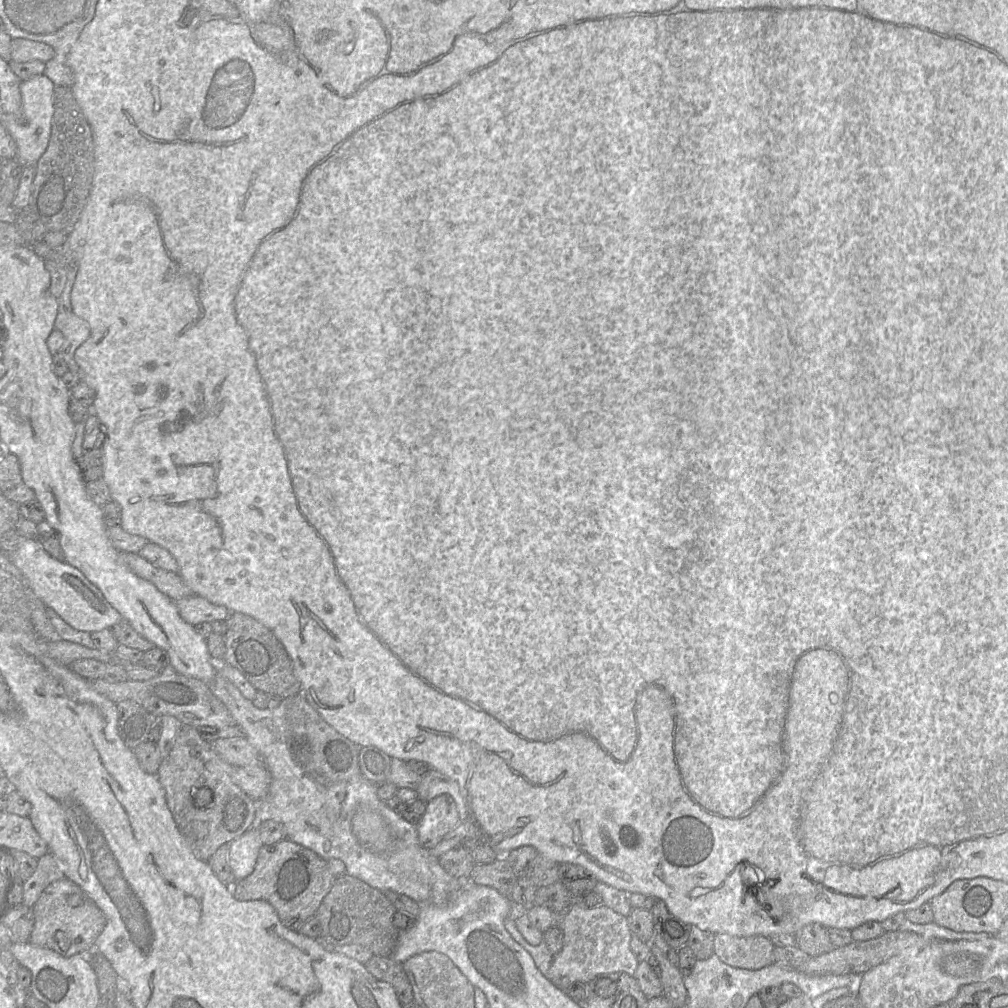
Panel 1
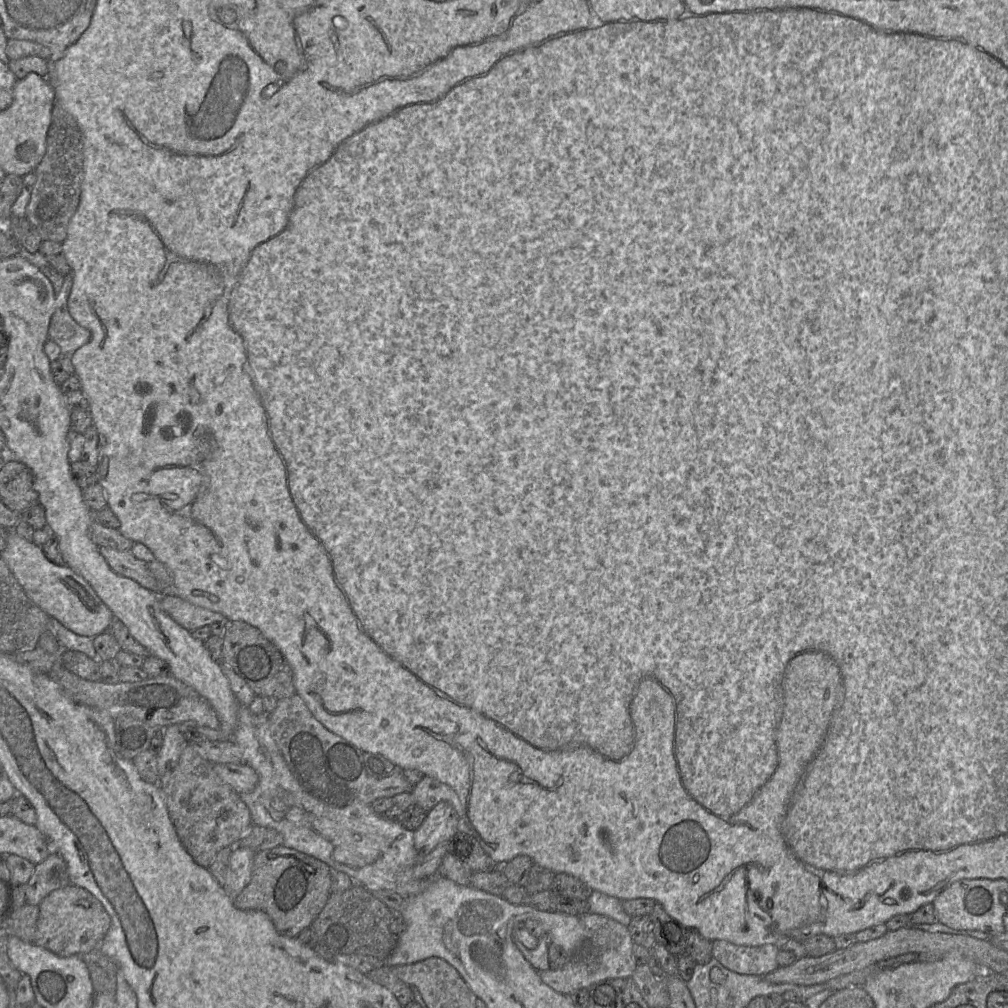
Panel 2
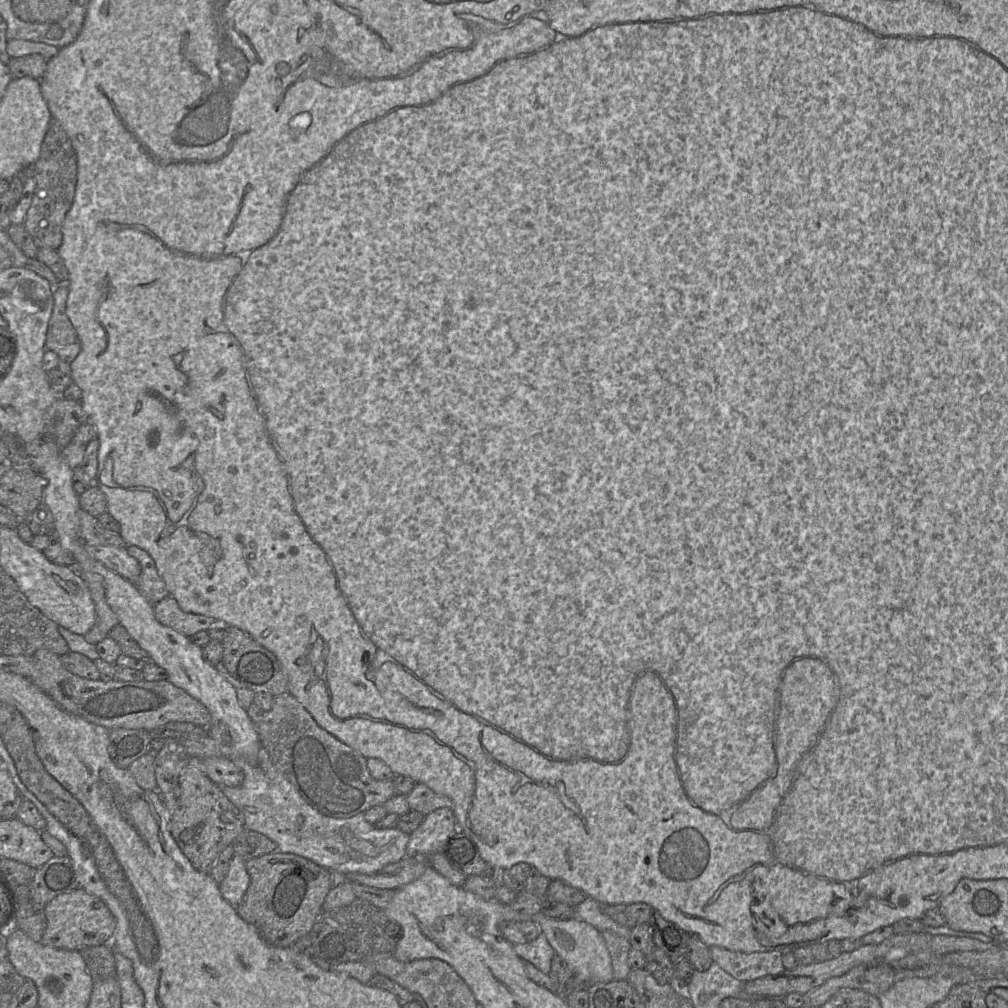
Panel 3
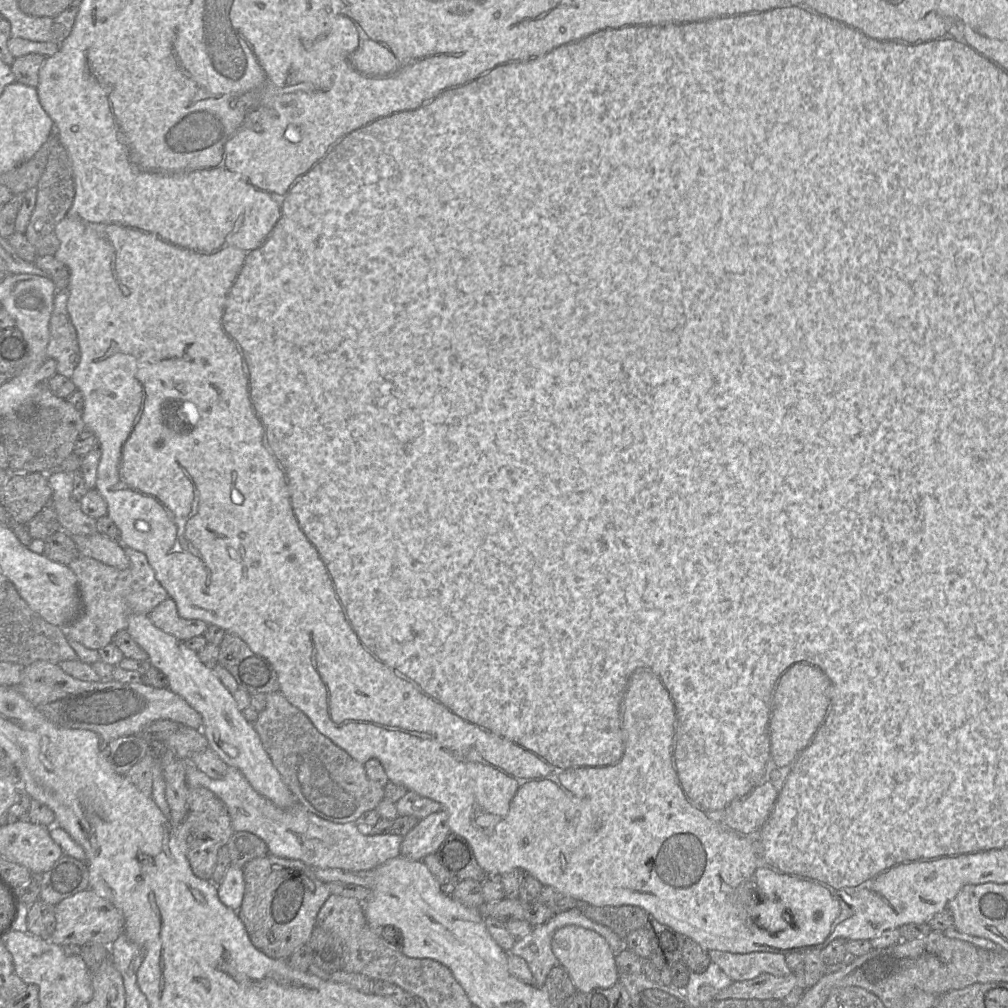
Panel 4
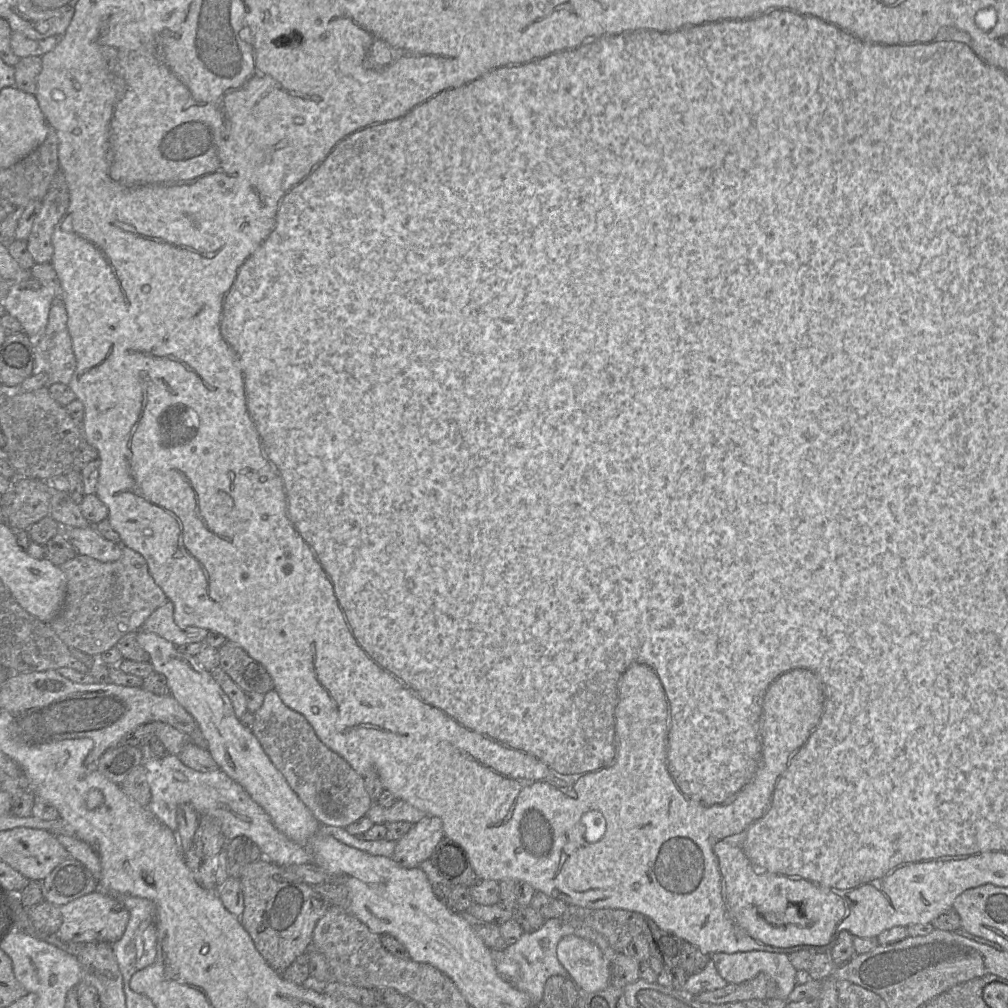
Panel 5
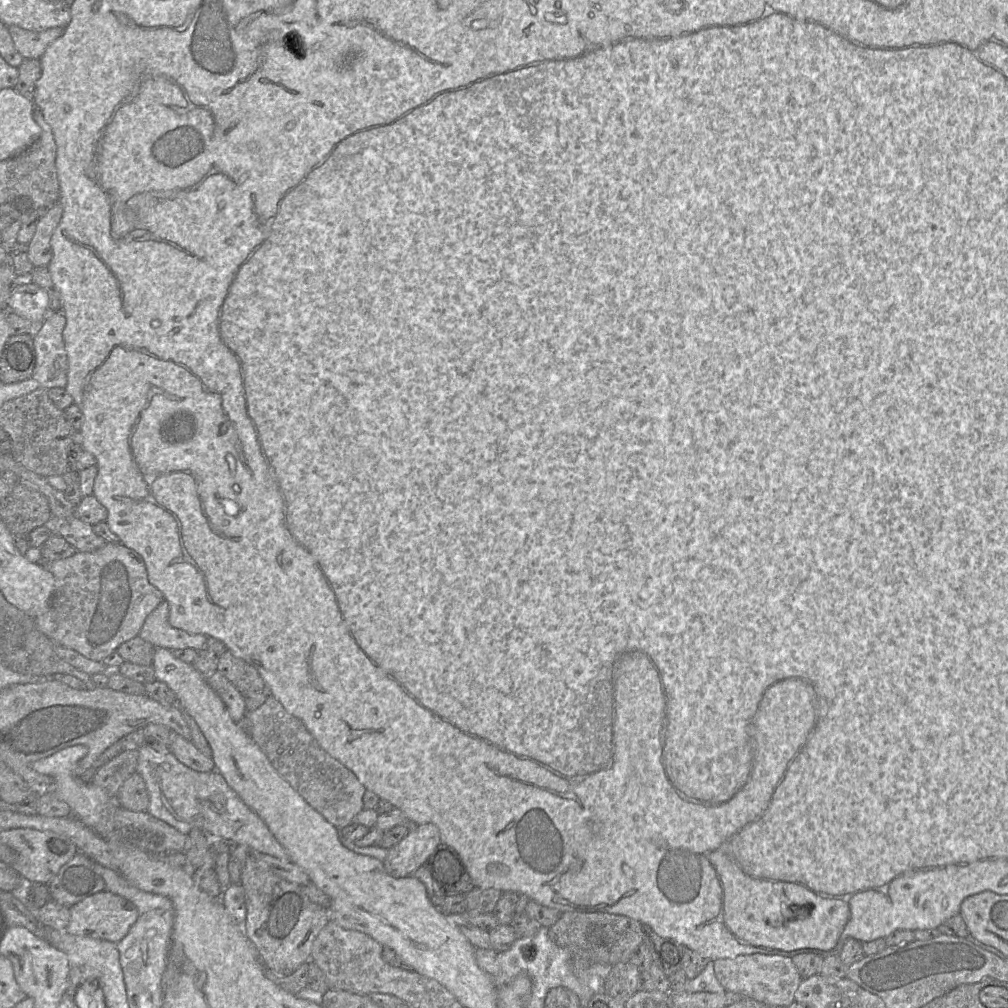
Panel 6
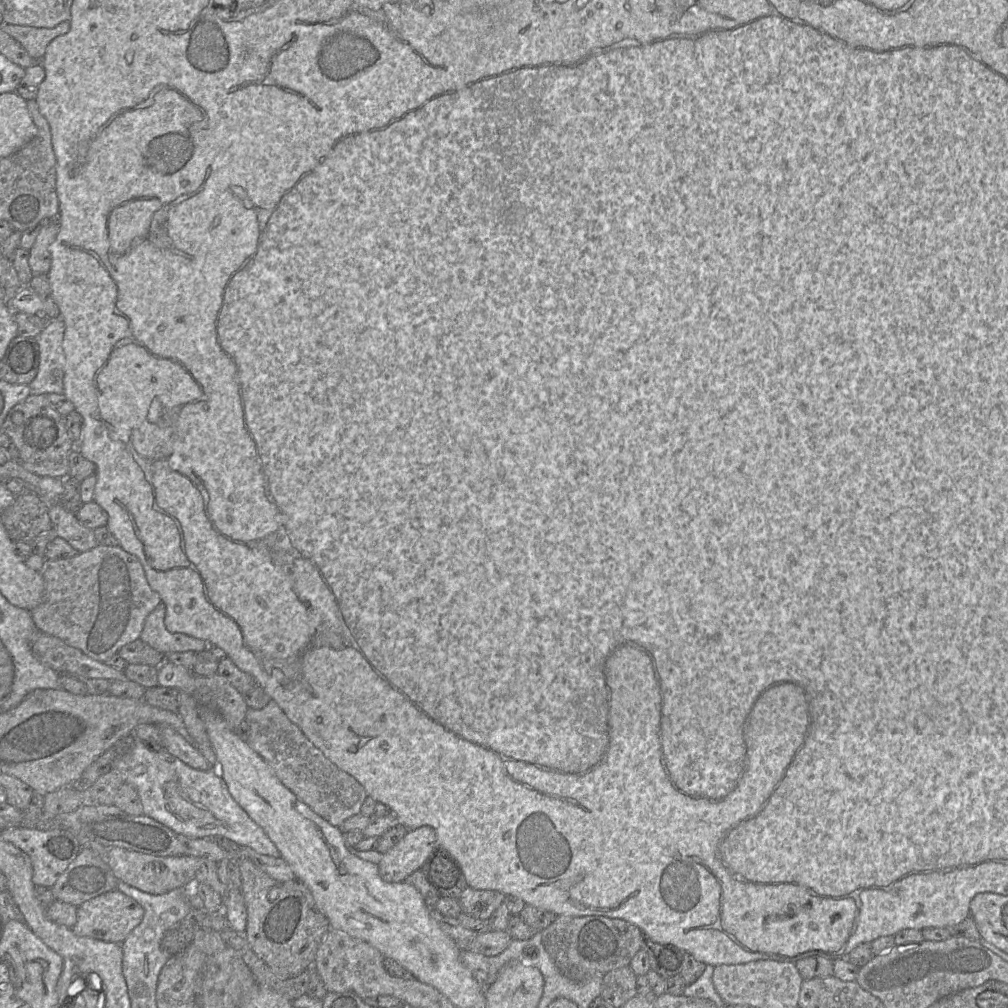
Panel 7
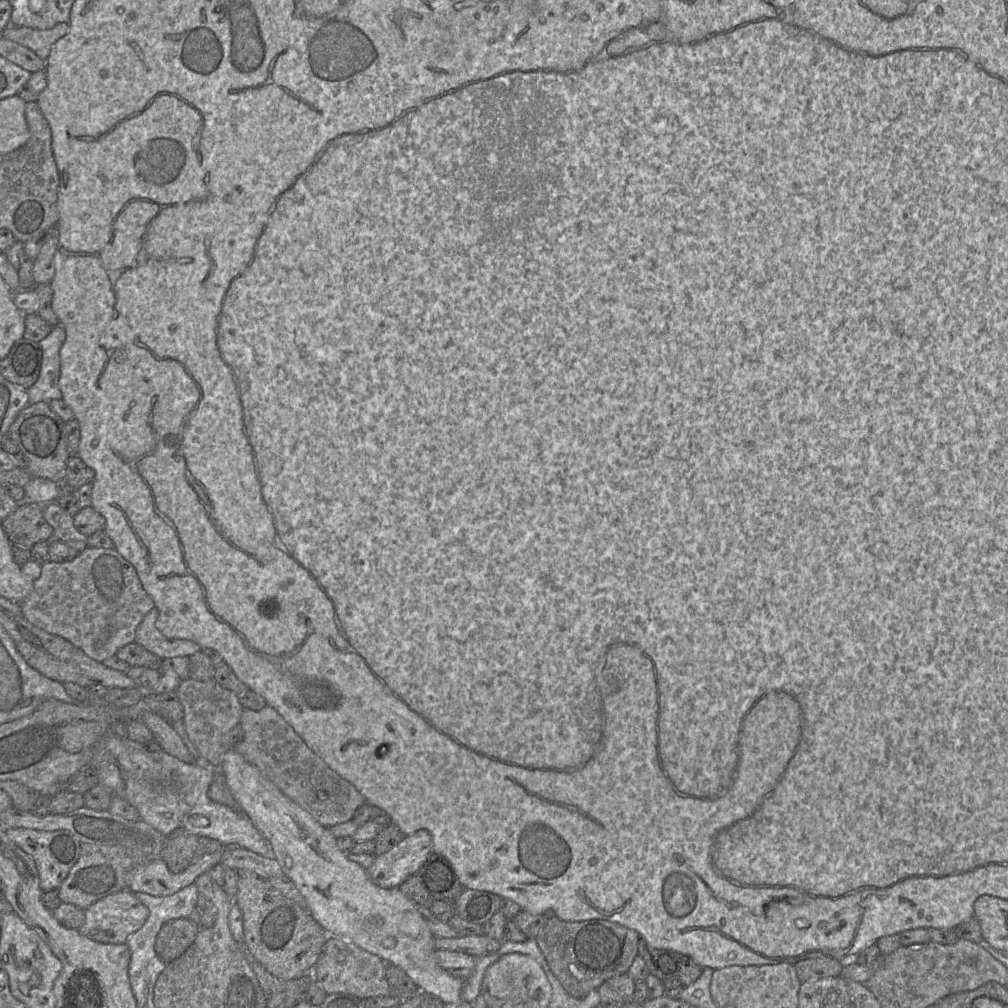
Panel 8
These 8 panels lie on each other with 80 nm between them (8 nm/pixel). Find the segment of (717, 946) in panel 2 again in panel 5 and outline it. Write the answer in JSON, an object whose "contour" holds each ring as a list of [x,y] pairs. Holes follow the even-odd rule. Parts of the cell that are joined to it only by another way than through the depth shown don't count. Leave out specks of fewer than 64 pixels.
{"contour":[[[750,951],[743,953],[716,953],[711,956],[720,976],[728,984],[740,984],[755,978],[759,974],[767,974],[771,981],[769,983],[768,999],[780,999],[786,1001],[799,983],[799,972],[793,967],[787,955],[776,954],[765,951]]]}

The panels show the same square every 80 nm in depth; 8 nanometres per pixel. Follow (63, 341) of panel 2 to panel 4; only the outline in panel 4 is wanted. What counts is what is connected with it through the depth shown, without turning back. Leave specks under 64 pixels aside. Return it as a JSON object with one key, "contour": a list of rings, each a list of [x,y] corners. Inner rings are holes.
{"contour":[[[57,290],[45,354],[47,359],[56,361],[56,373],[71,379],[80,360],[80,349],[77,332],[67,310],[67,301],[67,290]]]}

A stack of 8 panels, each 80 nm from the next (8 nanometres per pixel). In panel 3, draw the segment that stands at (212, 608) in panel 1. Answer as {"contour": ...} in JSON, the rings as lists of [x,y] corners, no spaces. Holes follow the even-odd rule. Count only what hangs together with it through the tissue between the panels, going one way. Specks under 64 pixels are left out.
{"contour":[[[170,595],[153,605],[156,619],[163,625],[187,637],[205,630],[216,621],[214,618],[181,610],[177,601]]]}

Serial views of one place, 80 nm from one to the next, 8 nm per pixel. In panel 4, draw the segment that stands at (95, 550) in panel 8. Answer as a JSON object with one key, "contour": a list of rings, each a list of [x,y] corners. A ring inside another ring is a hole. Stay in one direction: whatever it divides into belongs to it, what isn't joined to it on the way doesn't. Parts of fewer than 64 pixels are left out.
{"contour":[[[125,547],[124,551],[130,564],[123,570],[81,555],[68,565],[77,577],[82,611],[73,622],[63,628],[66,638],[89,649],[99,650],[110,644],[118,631],[127,629],[129,615],[148,615],[169,597],[156,579],[146,556],[129,547]]]}

